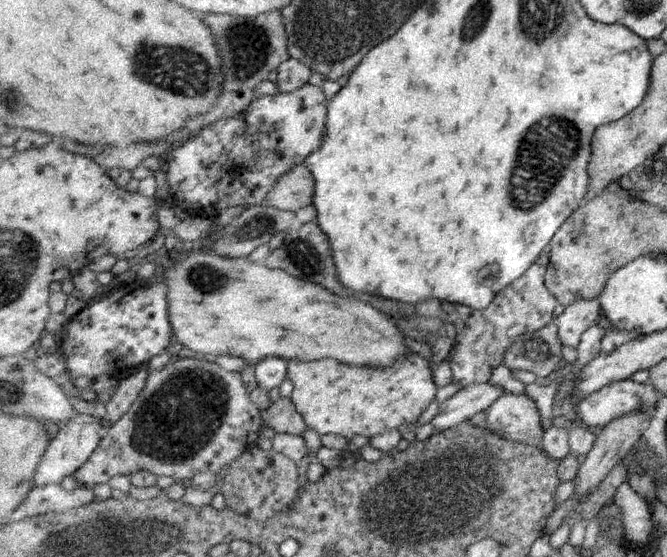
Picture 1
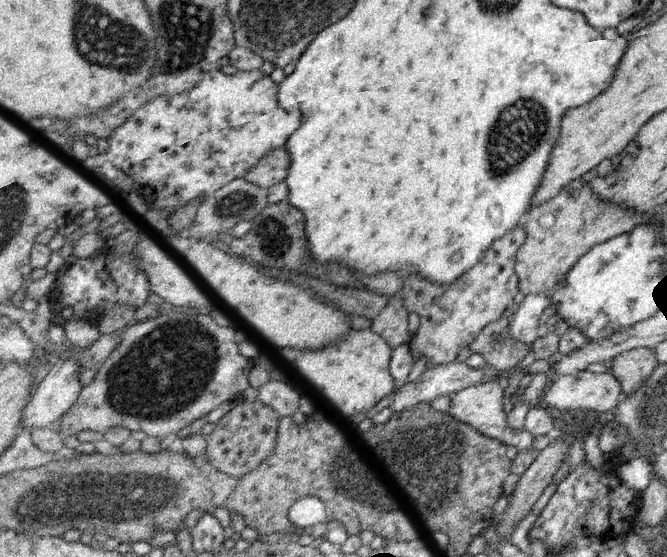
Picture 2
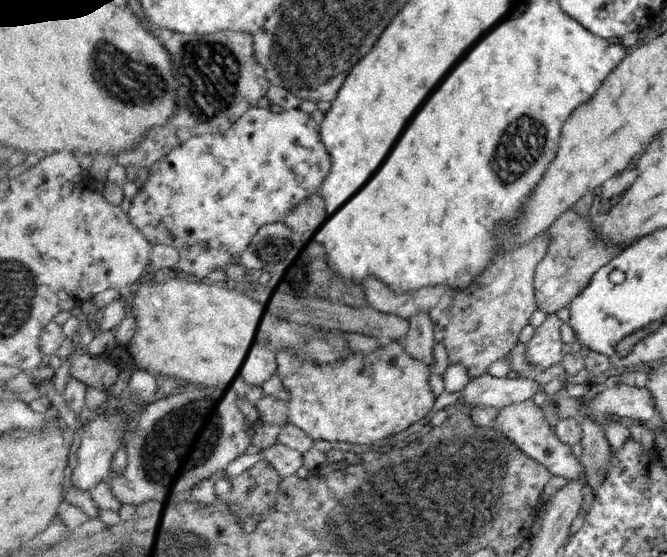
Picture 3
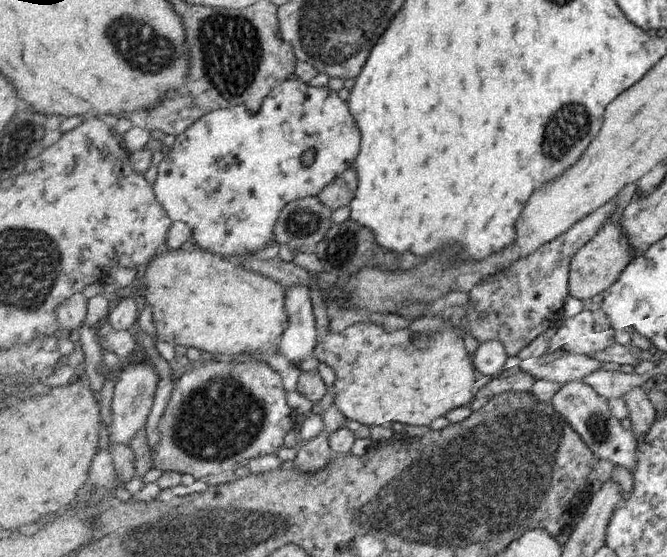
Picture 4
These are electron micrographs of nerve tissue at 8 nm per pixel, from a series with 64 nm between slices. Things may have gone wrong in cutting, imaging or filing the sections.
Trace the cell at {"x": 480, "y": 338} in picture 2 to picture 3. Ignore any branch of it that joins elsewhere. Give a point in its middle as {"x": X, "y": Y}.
{"x": 520, "y": 362}

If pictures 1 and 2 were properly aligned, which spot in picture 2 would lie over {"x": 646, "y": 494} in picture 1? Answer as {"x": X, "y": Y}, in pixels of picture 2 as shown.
{"x": 605, "y": 483}

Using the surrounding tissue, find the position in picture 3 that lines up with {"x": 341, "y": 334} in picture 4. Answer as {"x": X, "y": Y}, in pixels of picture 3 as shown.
{"x": 303, "y": 349}

